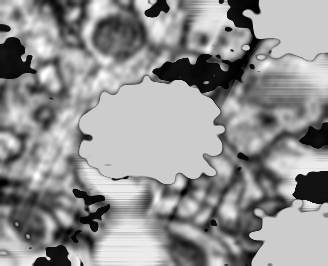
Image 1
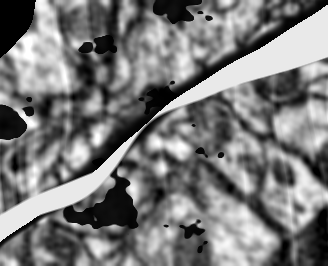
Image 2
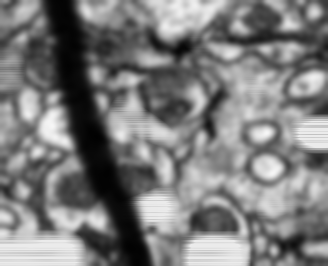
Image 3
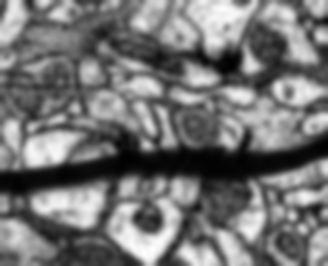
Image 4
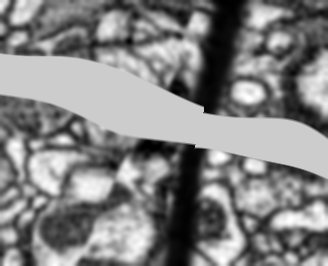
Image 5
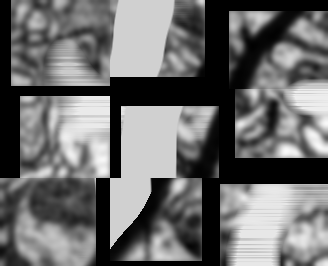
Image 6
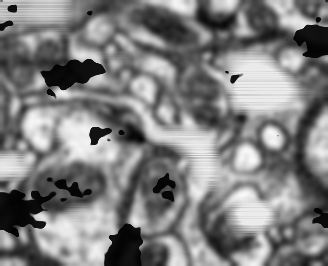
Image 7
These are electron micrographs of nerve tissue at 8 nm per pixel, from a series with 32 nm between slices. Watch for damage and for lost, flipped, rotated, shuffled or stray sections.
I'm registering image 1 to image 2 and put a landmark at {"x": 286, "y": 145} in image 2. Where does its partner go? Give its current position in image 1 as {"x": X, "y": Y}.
{"x": 177, "y": 32}

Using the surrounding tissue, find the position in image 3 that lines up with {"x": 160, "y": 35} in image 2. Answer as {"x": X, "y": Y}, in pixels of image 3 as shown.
{"x": 267, "y": 86}

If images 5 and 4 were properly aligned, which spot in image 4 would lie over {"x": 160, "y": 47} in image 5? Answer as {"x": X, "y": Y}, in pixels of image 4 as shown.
{"x": 134, "y": 85}

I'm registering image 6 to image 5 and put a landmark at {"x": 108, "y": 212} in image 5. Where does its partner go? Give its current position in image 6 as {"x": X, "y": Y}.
{"x": 80, "y": 227}

